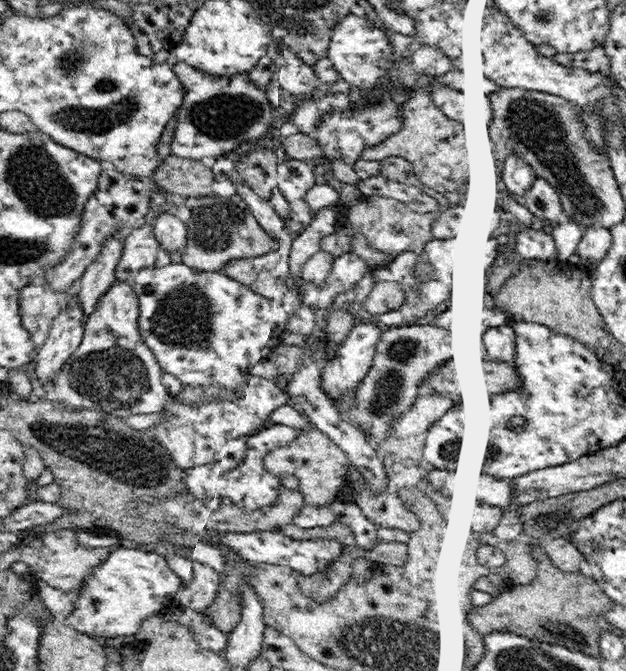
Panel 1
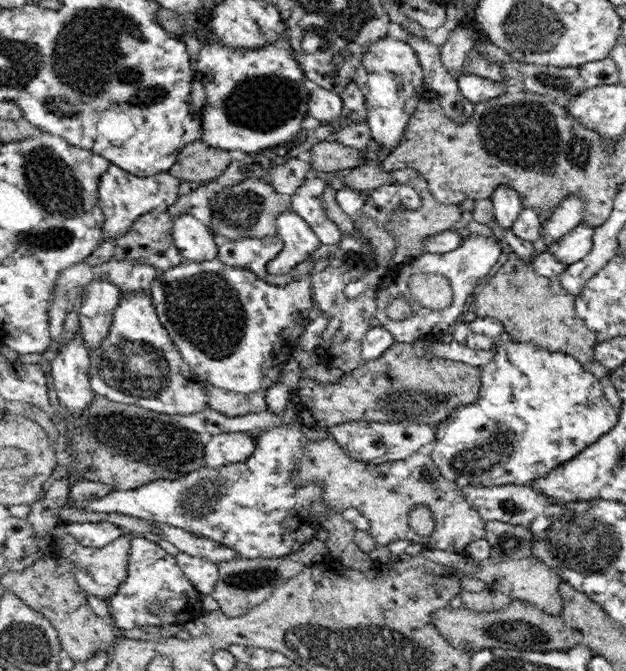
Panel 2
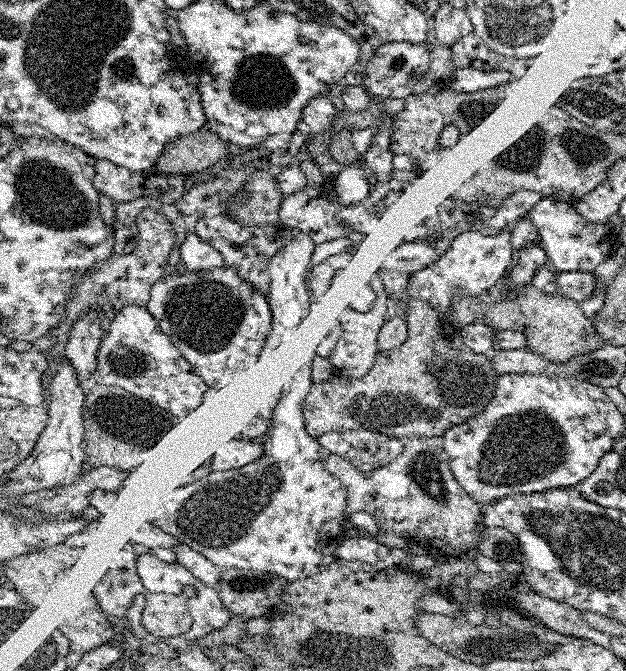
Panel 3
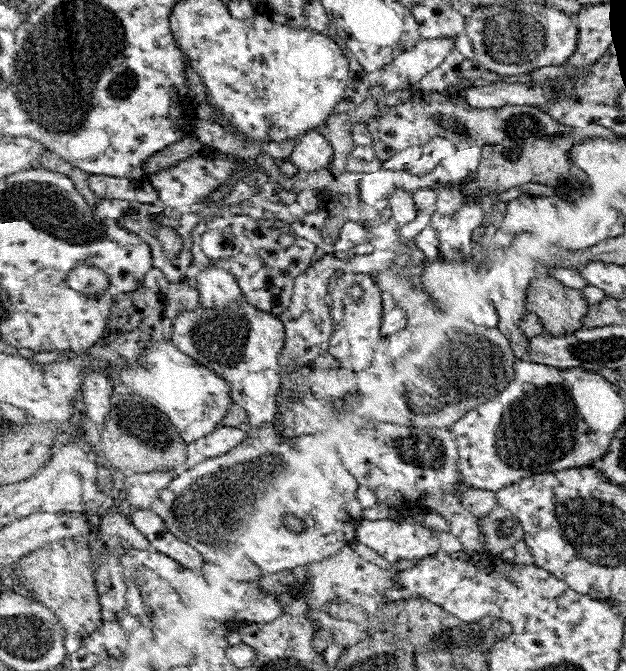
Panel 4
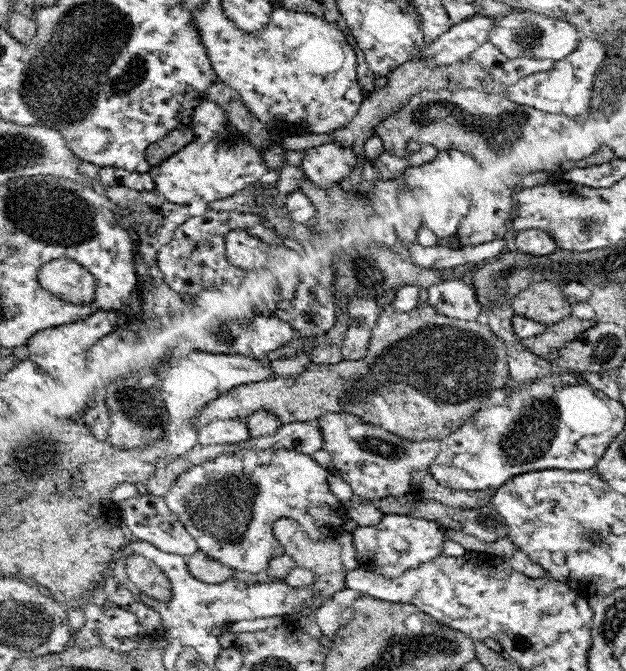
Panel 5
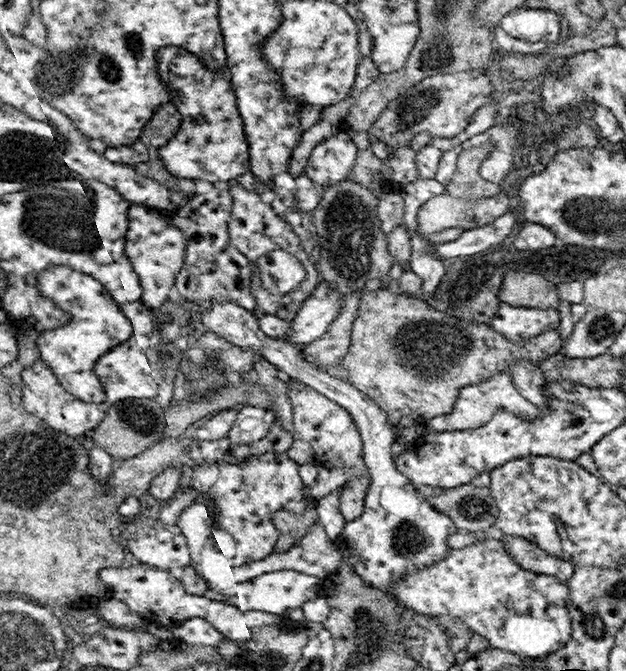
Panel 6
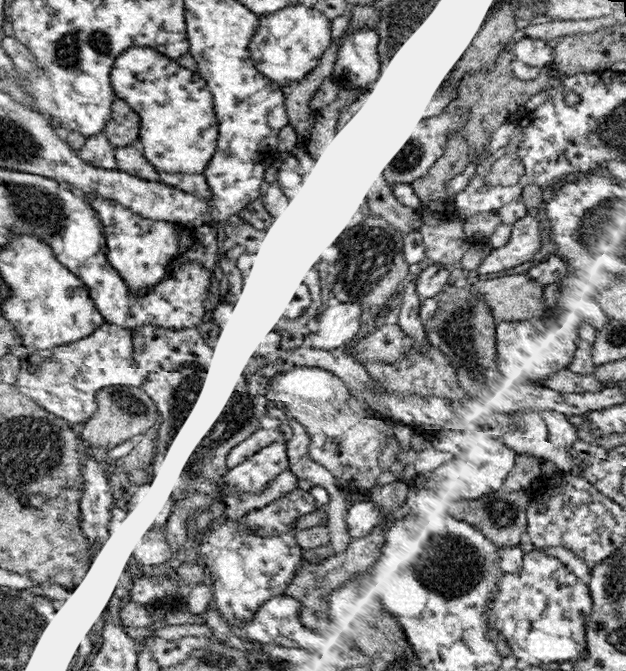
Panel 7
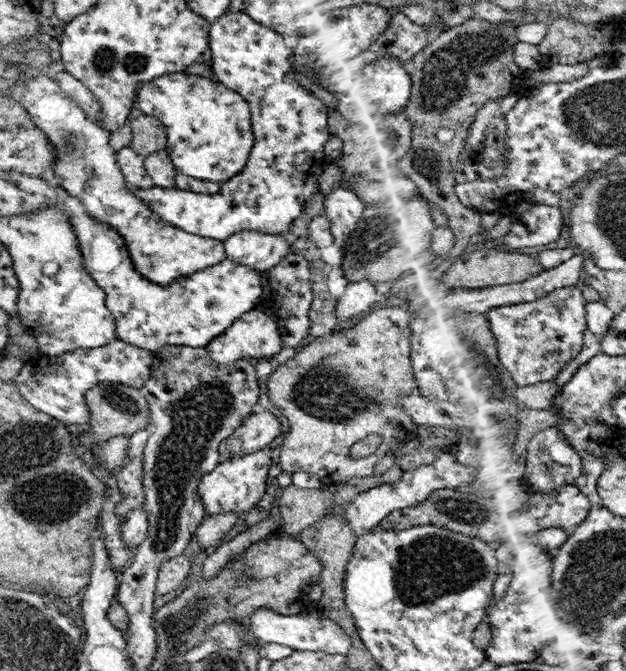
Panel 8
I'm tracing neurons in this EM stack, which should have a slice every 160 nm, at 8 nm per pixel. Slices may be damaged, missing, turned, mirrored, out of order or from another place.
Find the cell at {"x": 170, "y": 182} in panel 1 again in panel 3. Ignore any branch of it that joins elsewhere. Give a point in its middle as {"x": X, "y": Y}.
{"x": 200, "y": 152}

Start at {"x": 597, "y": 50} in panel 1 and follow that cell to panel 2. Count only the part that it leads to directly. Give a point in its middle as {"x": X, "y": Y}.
{"x": 561, "y": 84}

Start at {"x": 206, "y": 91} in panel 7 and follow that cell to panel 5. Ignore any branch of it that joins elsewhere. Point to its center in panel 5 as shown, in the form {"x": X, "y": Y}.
{"x": 220, "y": 163}

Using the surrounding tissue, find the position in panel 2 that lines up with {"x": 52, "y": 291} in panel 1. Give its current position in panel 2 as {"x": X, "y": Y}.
{"x": 63, "y": 281}

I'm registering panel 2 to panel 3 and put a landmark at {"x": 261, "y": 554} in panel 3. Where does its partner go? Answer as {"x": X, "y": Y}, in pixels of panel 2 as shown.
{"x": 249, "y": 543}

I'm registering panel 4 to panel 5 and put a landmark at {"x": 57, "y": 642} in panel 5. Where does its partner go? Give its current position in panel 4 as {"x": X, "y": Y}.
{"x": 56, "y": 650}

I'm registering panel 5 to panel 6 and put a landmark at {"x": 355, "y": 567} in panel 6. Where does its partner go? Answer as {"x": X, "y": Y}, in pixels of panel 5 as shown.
{"x": 368, "y": 576}

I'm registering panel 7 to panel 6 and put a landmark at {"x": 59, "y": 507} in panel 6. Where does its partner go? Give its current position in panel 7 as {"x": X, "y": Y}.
{"x": 50, "y": 495}

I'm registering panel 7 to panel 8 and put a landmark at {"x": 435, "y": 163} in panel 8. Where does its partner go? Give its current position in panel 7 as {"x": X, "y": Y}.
{"x": 443, "y": 186}

